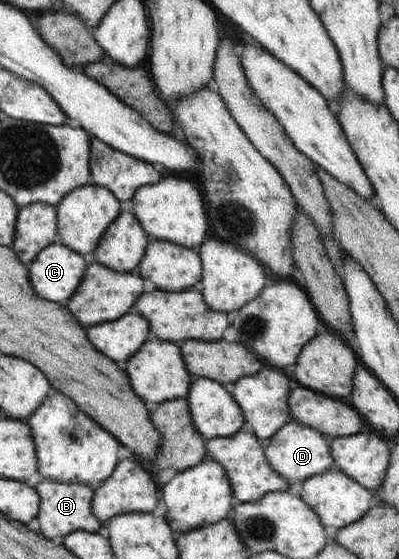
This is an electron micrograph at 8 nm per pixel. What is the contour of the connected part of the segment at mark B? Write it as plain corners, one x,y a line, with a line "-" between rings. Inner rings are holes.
46,480
35,485
40,494
40,511
36,515
39,520
41,536
53,541
55,538
66,538
77,530
97,532
101,527
99,516
92,511
95,490
84,483
61,483

